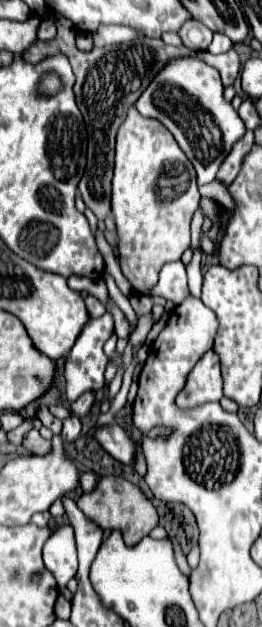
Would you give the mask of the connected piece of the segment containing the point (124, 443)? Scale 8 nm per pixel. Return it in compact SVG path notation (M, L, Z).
M108 424L96 432L96 440L100 446L118 462L126 466L134 466L136 460L136 444L126 434L126 430L118 424Z

